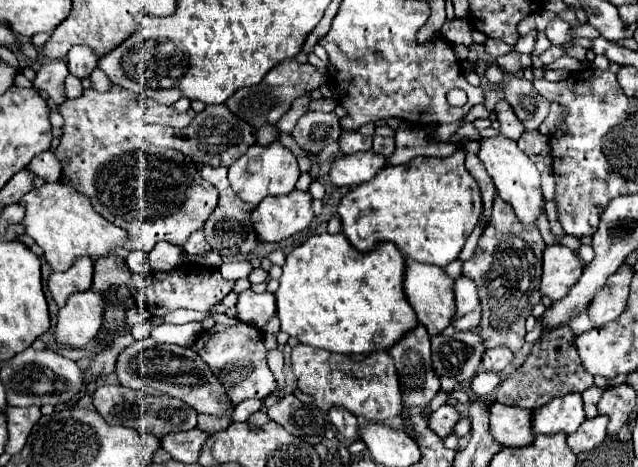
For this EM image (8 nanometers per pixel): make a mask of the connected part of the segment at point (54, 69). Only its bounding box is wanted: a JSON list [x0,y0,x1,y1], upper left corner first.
[33,60,69,104]

